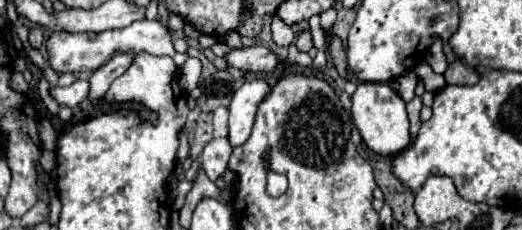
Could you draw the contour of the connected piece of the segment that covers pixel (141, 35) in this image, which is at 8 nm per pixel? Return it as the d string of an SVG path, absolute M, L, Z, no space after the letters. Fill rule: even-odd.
M136 20L126 28L116 30L104 30L104 32L52 32L46 40L48 48L48 62L50 66L62 74L62 72L94 72L104 62L108 62L118 52L148 52L156 56L174 56L176 50L172 46L172 36L158 20Z

